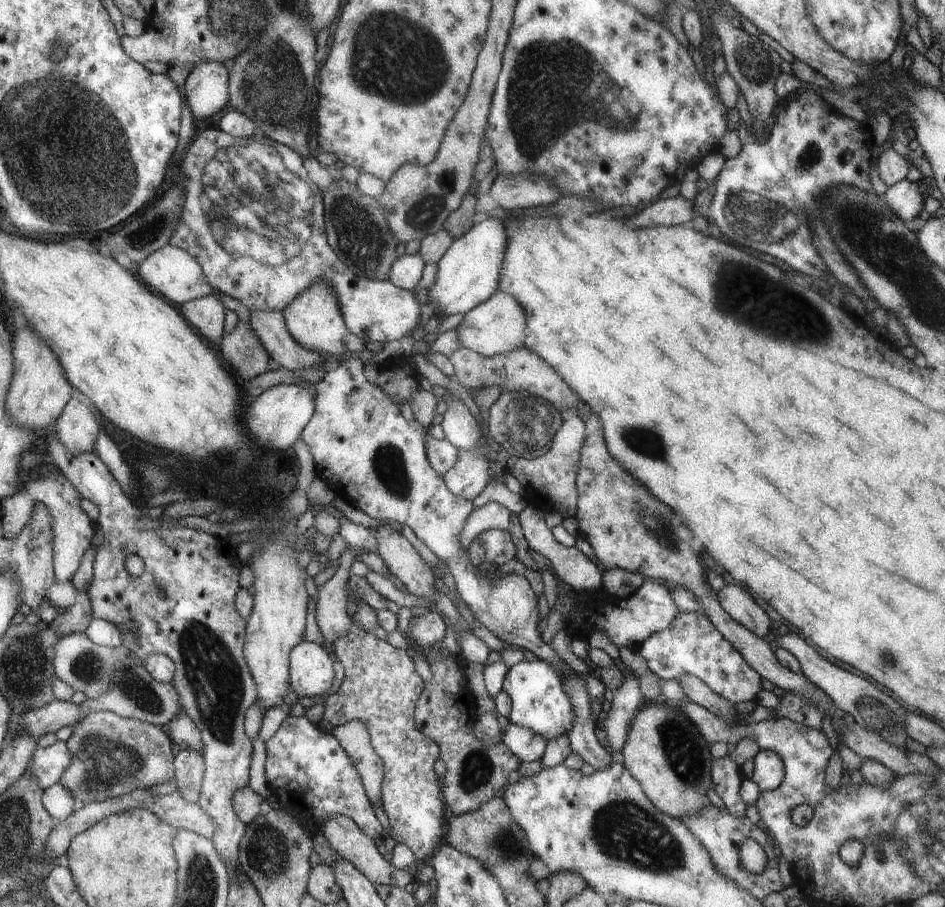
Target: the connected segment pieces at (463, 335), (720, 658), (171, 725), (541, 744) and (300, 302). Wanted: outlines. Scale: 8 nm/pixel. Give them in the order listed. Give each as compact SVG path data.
M496 291L487 301L481 302L474 309L469 310L455 329L458 332L460 347L466 347L485 357L493 357L496 353L508 352L523 346L523 342L527 338L527 317L523 306L512 295Z
M679 612L668 628L652 634L638 646L646 658L650 671L660 679L675 679L678 674L692 674L700 678L716 696L733 705L747 700L756 700L758 692L767 684L743 657L734 644L724 638L714 623L698 612Z
M182 709L173 720L170 720L165 725L165 729L171 738L171 742L175 745L176 749L192 748L196 752L202 754L203 738L200 734L199 727L188 717Z
M509 723L503 731L502 743L510 747L521 762L540 761L544 755L546 740L530 728Z
M319 281L309 287L296 297L282 314L290 334L308 350L341 358L344 352L359 353L365 349L365 344L348 330L339 307L339 299L327 281Z

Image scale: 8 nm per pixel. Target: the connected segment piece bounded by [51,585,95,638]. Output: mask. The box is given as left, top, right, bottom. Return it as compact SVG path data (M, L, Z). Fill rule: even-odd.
M90 585L87 589L77 594L77 603L70 607L65 613L59 615L51 627L60 634L67 637L68 634L87 633L95 620L94 600L90 594Z

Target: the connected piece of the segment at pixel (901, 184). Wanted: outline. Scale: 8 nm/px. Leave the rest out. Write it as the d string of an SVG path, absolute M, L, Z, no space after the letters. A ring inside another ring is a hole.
M903 178L895 185L889 186L882 198L901 219L909 224L917 215L920 215L924 208L919 181L910 181Z

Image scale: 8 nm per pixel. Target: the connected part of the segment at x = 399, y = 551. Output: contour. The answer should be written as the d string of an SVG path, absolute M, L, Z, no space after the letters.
M380 526L376 529L378 555L389 572L398 577L414 596L430 596L437 592L435 574L418 554L410 541L398 532L397 526Z

